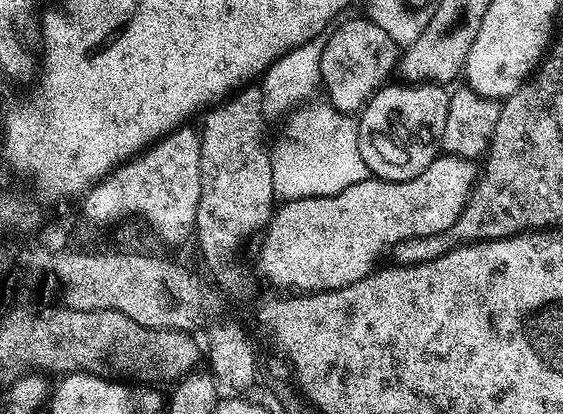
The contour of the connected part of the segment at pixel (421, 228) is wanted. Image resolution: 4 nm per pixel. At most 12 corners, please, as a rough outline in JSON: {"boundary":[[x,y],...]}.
{"boundary":[[439,155],[286,201],[262,241],[274,285],[343,289],[382,245],[448,231],[480,169]]}

